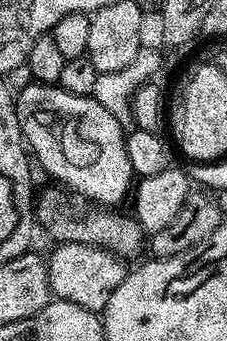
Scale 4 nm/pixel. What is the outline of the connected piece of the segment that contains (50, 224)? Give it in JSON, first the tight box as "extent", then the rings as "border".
{"extent":[34,184,144,256],"border":[[[50,184],[37,191],[34,203],[34,217],[37,225],[55,243],[71,242],[72,244],[88,244],[102,246],[105,250],[119,256],[134,254],[144,246],[144,231],[133,213],[121,214],[118,208],[99,205],[85,195],[71,192],[61,184]]]}

